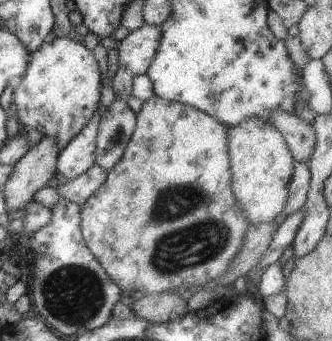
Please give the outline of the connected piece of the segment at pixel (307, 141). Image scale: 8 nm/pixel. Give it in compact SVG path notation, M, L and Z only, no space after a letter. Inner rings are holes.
M272 110L266 121L270 122L282 134L295 161L307 165L307 161L314 151L316 139L311 124L295 114L280 110Z

